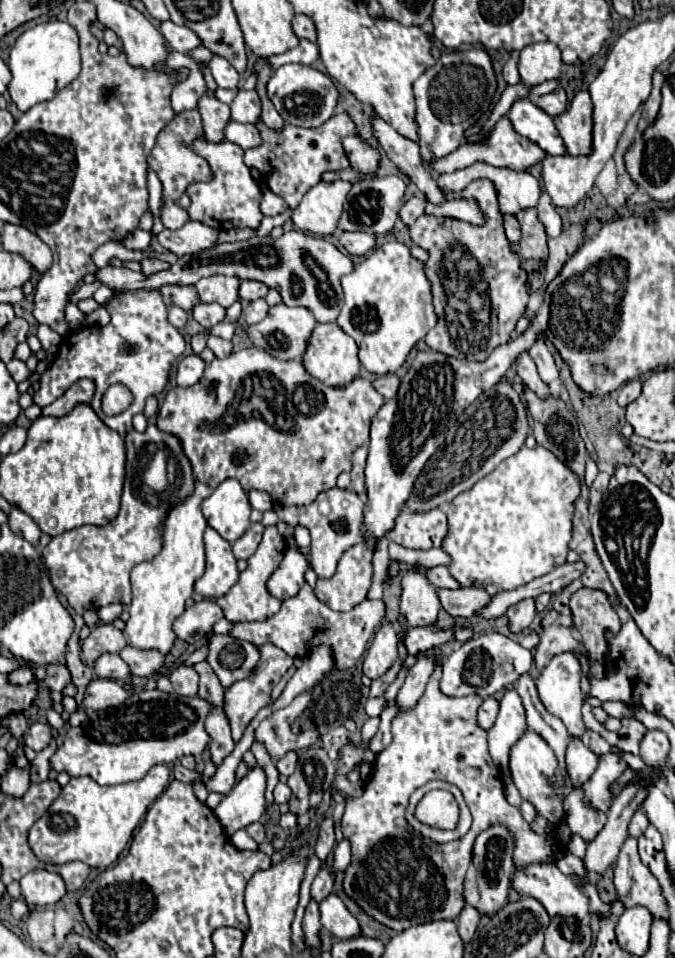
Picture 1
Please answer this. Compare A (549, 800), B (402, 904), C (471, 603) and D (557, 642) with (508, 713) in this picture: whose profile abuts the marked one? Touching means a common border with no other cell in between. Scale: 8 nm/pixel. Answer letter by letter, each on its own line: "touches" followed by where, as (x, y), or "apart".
A: touches (510, 750)
B: touches (491, 757)
C: apart
D: apart

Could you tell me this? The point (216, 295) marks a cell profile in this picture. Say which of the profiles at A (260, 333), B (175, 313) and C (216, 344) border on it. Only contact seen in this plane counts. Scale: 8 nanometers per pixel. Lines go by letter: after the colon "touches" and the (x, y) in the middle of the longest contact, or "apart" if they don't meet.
A: apart
B: apart
C: apart

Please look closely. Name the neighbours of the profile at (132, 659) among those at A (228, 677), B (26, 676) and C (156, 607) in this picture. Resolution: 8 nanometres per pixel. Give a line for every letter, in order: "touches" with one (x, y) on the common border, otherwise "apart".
A: apart
B: apart
C: touches (147, 649)

